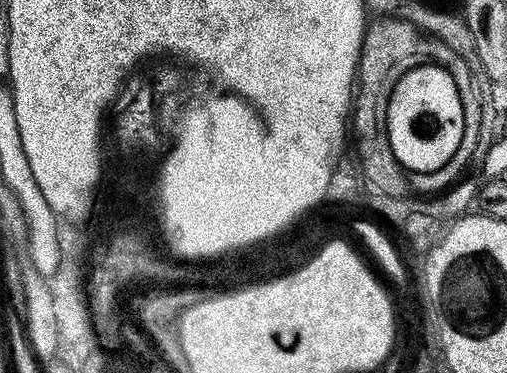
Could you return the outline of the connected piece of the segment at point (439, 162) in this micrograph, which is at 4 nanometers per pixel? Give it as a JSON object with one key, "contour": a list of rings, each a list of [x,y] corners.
{"contour":[[[429,62],[400,78],[388,102],[387,132],[395,157],[407,173],[445,168],[464,134],[460,94],[448,69]]]}

